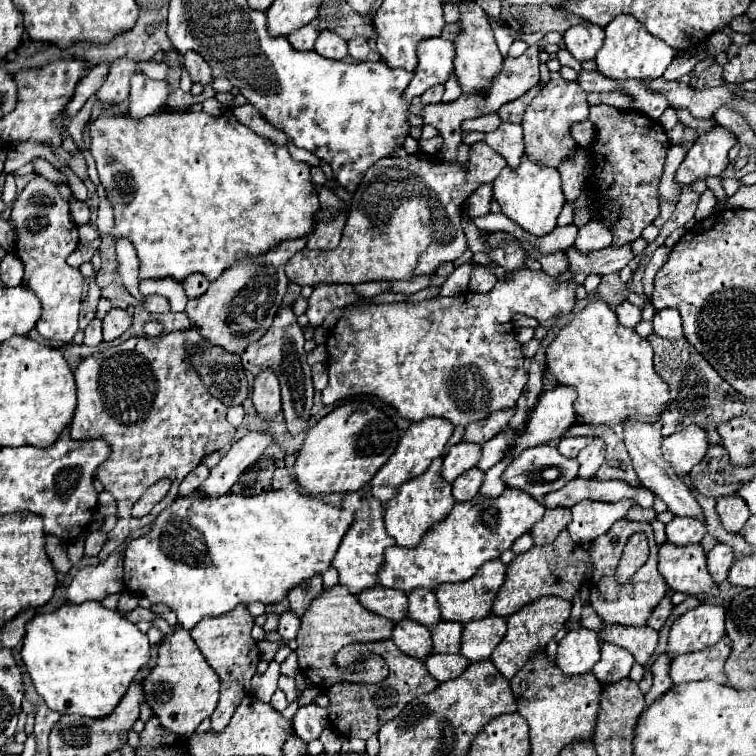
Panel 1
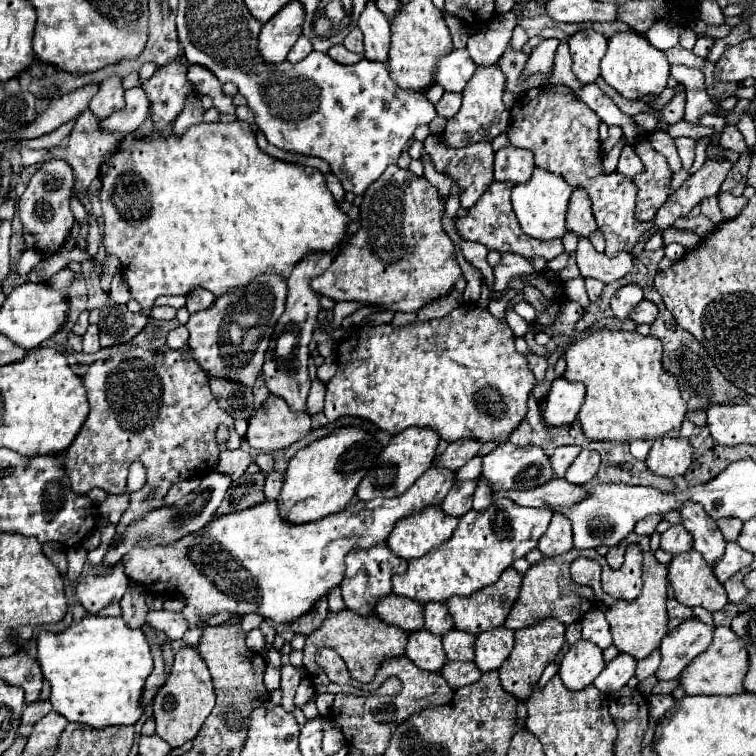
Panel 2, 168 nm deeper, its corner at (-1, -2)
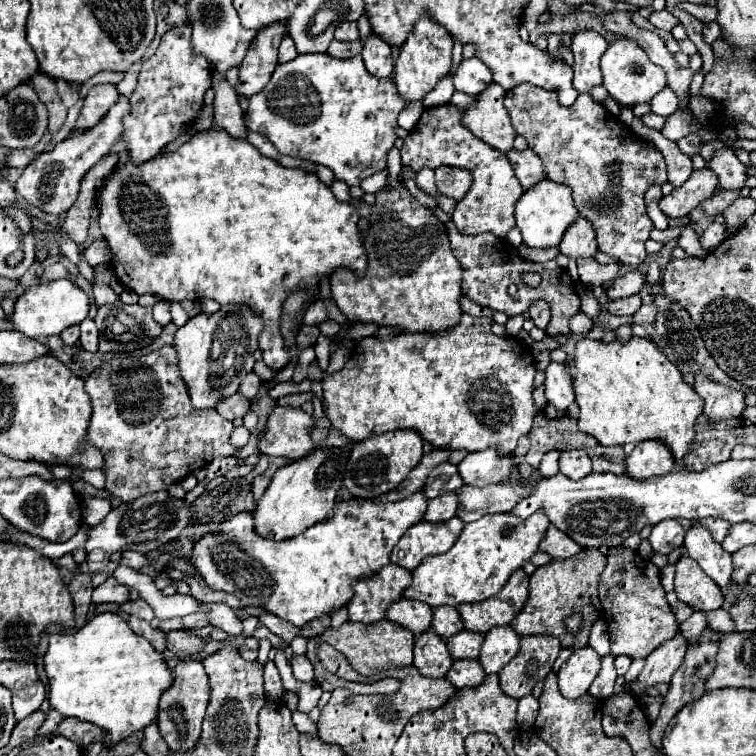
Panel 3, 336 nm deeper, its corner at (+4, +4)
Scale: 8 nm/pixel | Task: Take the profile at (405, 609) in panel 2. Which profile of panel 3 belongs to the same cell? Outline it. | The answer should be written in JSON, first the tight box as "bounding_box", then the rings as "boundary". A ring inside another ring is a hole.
{"bounding_box":[386,597,432,635],"boundary":[[[402,597],[394,601],[394,605],[390,605],[390,609],[386,611],[386,619],[408,627],[414,635],[420,635],[430,627],[432,609],[430,605],[422,605],[422,601],[410,601]]]}

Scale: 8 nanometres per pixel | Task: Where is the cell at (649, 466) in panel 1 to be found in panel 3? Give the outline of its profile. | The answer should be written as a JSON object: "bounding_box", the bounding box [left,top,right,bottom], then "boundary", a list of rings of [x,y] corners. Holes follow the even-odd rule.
{"bounding_box":[684,521,734,587],"boundary":[[[696,521],[690,525],[686,531],[684,549],[720,587],[730,583],[734,571],[730,553],[726,553],[722,545],[710,537],[710,531],[702,523]]]}

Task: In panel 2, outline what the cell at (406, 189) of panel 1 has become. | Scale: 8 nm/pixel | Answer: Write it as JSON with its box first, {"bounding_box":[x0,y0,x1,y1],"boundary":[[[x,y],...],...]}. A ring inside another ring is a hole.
{"bounding_box":[311,165,461,313],"boundary":[[[397,165],[387,167],[387,171],[363,195],[359,231],[349,239],[331,267],[311,281],[311,287],[315,287],[319,295],[325,295],[333,301],[359,301],[391,313],[417,313],[423,305],[445,297],[461,277],[455,247],[441,225],[441,215],[443,201],[439,199],[437,189],[425,177],[417,177],[415,173],[399,169]]]}

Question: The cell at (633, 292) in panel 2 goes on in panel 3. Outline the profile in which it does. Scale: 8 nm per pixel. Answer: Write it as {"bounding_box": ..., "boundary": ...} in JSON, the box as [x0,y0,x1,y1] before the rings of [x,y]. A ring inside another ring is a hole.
{"bounding_box":[606,269,644,301],"boundary":[[[632,269],[632,271],[624,273],[622,277],[616,277],[612,281],[612,285],[608,287],[606,295],[610,301],[620,299],[620,297],[630,297],[630,295],[640,293],[642,285],[644,285],[644,275],[638,269]]]}

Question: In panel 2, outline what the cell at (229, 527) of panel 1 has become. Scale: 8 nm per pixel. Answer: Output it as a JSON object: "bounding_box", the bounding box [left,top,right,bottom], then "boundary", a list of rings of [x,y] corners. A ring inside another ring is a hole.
{"bounding_box":[123,467,455,627],"boundary":[[[431,467],[425,471],[417,483],[413,483],[403,495],[393,499],[371,499],[371,501],[357,501],[355,505],[349,505],[347,509],[305,525],[289,525],[285,521],[279,521],[277,503],[265,501],[255,507],[235,511],[231,515],[223,515],[207,523],[207,527],[199,529],[195,535],[187,535],[179,539],[173,547],[149,547],[129,551],[123,555],[123,567],[125,575],[133,579],[135,583],[143,585],[145,589],[153,593],[171,593],[177,591],[185,597],[187,607],[183,613],[187,615],[187,621],[191,627],[199,627],[205,623],[205,619],[217,611],[233,611],[237,615],[245,613],[257,613],[265,619],[273,619],[275,623],[291,623],[313,609],[313,605],[327,597],[331,589],[339,587],[345,579],[345,555],[349,551],[357,549],[369,549],[379,543],[385,543],[389,533],[393,531],[395,523],[419,513],[425,507],[441,505],[447,491],[455,483],[455,473],[451,471],[439,471],[439,467]]]}

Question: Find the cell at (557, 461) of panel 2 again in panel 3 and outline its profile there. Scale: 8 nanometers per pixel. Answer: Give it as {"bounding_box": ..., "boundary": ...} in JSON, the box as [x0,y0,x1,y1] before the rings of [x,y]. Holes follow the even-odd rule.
{"bounding_box":[540,451,560,477],"boundary":[[[550,451],[550,453],[546,453],[544,457],[542,457],[542,461],[540,461],[540,473],[544,475],[544,477],[554,477],[556,473],[558,473],[558,459],[560,459],[560,451]]]}

